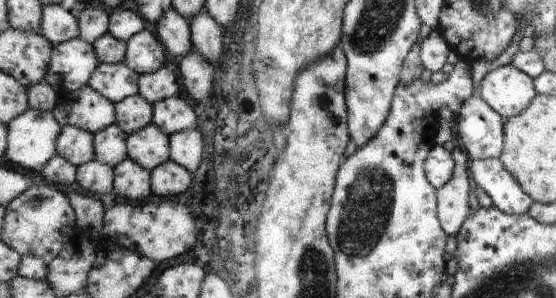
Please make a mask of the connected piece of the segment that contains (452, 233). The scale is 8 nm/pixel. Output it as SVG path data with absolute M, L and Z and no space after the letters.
M454 149L455 177L437 190L438 217L442 229L449 237L456 237L470 215L469 207L469 157L463 149Z

